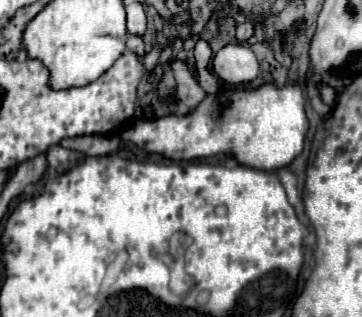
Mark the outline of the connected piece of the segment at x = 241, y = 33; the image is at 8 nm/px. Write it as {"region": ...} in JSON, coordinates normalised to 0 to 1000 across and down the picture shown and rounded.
{"region":[[[669,69],[669,76],[657,76],[657,88],[652,88],[652,120],[657,120],[663,139],[685,132],[696,114],[702,114],[702,76],[696,76],[696,69]]]}

